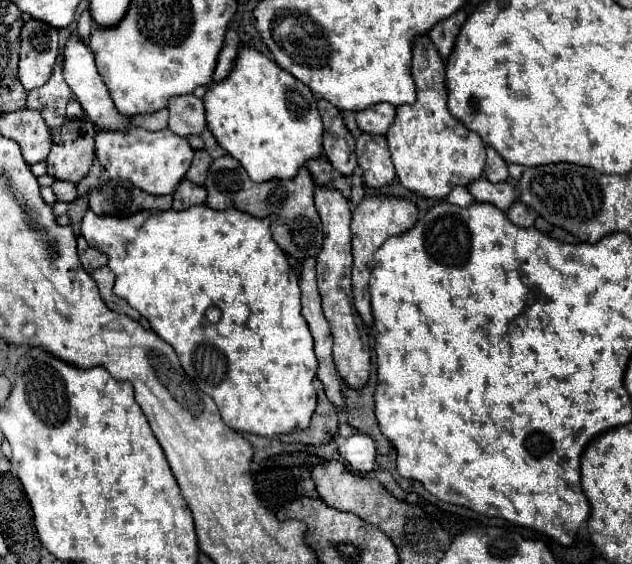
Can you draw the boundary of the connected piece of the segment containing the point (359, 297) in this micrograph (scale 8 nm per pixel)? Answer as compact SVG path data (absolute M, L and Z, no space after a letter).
M367 195L353 209L353 221L351 221L351 233L353 233L353 277L351 277L353 303L355 303L357 313L361 315L361 319L367 325L373 323L371 305L369 305L369 291L367 291L369 289L369 273L371 273L373 253L377 251L377 247L385 239L411 229L415 221L417 221L417 205L413 201L407 201L407 199L401 199L401 197L391 197L391 195L387 195L387 197Z

